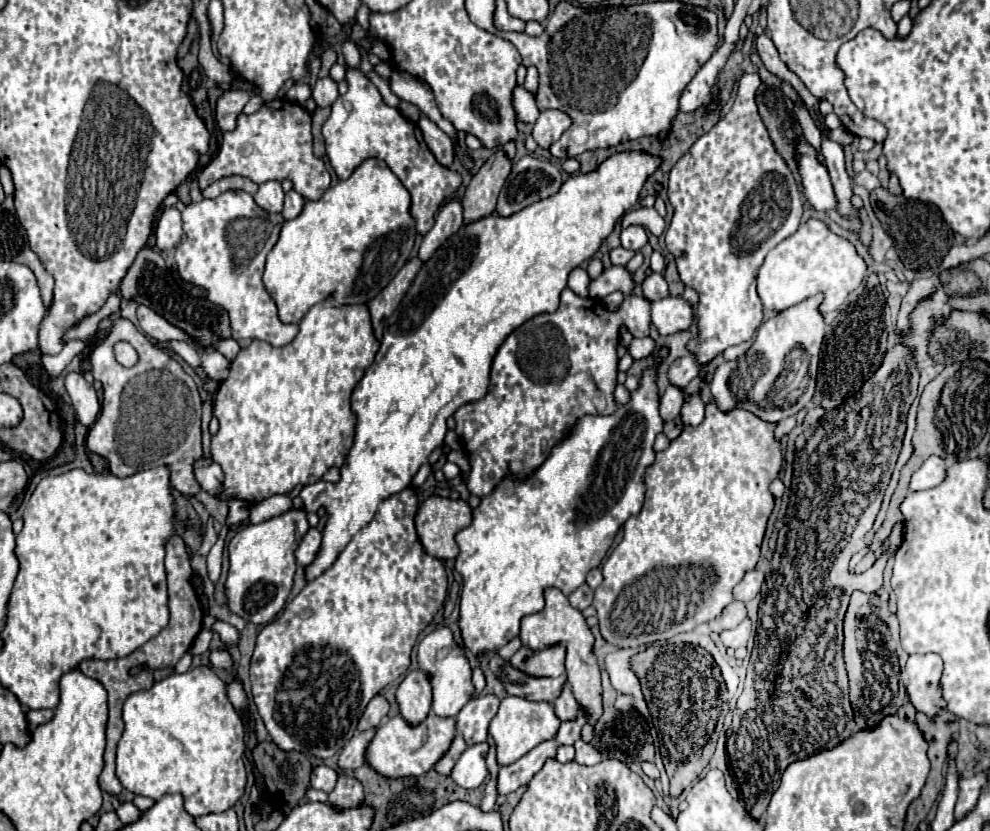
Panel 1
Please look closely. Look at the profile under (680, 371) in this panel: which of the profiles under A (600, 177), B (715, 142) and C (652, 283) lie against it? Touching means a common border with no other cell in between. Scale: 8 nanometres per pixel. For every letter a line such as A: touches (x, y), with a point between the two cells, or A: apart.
A: apart
B: touches (695, 362)
C: apart

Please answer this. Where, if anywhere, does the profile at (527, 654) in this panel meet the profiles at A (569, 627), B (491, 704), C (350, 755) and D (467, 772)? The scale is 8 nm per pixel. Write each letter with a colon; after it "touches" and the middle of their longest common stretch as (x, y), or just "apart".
A: touches (550, 645)
B: apart
C: apart
D: apart

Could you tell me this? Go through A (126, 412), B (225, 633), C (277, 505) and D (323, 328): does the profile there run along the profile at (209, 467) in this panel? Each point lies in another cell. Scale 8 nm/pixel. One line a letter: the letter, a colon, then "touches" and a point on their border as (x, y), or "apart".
A: touches (194, 473)
B: apart
C: apart
D: touches (222, 473)

